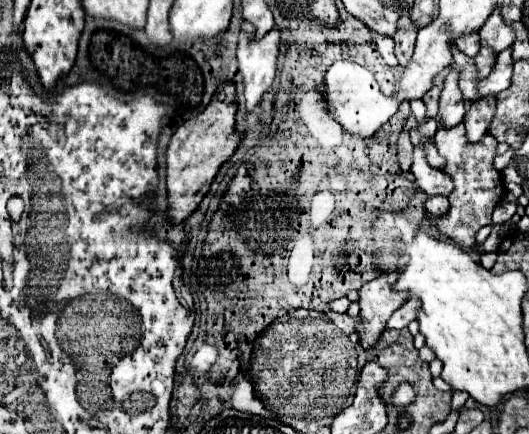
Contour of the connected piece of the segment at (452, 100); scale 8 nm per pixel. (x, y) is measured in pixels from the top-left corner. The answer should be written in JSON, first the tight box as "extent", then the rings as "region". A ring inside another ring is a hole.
{"extent":[438,72,464,128],"region":[[[452,72],[444,80],[444,88],[440,94],[438,102],[438,124],[444,128],[452,128],[460,124],[464,118],[464,102],[462,102],[462,92],[458,88],[458,74]]]}

